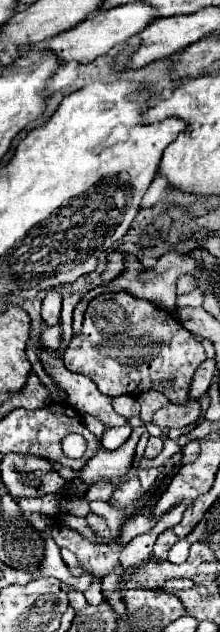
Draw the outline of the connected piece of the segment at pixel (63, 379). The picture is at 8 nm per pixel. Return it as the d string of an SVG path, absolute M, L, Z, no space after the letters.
M38 349L38 357L46 369L46 373L68 393L68 403L78 413L90 413L102 421L104 427L122 427L128 425L128 419L118 415L112 409L112 397L102 395L96 385L78 373L68 373L62 359L54 357L56 353L48 353Z

